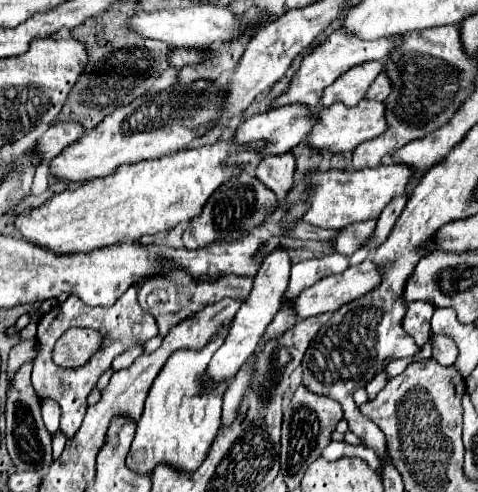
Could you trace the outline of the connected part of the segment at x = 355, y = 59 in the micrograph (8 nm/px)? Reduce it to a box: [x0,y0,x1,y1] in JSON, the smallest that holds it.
[270,29,392,107]

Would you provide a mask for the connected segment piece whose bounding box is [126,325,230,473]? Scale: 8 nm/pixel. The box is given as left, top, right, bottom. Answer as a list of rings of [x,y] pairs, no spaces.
[[[224,325],[206,347],[198,351],[178,349],[176,353],[172,353],[172,357],[168,357],[164,369],[160,369],[158,377],[152,383],[152,389],[146,397],[144,413],[138,419],[136,437],[126,459],[126,465],[130,469],[134,469],[136,473],[152,473],[158,463],[168,463],[176,469],[194,471],[204,461],[220,429],[222,397],[228,387],[226,381],[210,383],[210,379],[206,377],[206,367],[212,355],[224,343],[228,331],[230,325]]]

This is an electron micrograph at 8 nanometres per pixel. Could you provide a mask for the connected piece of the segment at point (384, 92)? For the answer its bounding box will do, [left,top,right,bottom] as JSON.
[364,73,390,101]

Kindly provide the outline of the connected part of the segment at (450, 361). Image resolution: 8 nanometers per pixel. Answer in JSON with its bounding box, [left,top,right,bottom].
[431,334,458,365]

